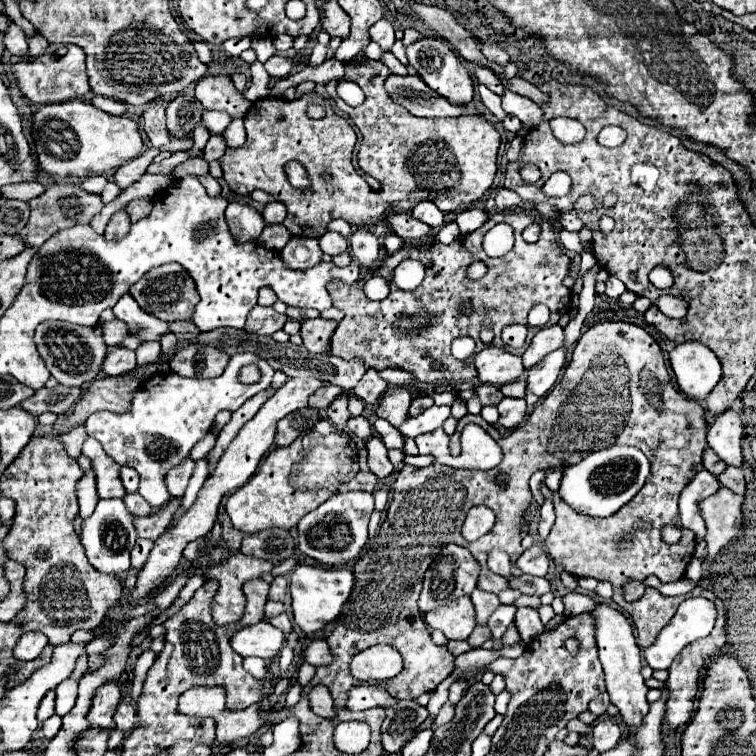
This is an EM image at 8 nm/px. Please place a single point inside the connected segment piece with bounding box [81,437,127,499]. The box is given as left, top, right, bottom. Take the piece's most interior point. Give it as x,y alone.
109,484

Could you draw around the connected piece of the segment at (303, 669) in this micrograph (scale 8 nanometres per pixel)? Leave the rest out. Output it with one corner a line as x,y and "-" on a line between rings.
301,663
299,673
297,673
297,681
305,687
305,685
313,679
313,675
315,675
315,667
313,667
313,665
309,665
309,663

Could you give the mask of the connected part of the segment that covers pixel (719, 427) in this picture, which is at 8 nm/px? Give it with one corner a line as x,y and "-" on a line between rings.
727,409
711,421
707,429
707,443
727,465
741,467
743,465
741,435
743,423
739,415
733,409

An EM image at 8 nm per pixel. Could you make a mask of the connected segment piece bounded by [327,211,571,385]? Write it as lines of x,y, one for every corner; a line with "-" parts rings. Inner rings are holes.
537,211
535,213
495,213
481,229
457,237
453,243
443,245
439,239
431,237
425,241
429,245
427,251
421,251
415,243
405,243
405,247
385,259
385,265
377,269
375,275
381,275
389,281
391,293
383,301
371,301
363,293
363,281
355,281
355,285
347,285
341,281
331,281
327,285
329,295
333,297
333,305
345,311
343,321
339,321
337,331
331,339
331,355
343,357
343,359
363,359
373,369
403,369
413,375
415,381
443,385
443,383
461,383
475,379
475,365
473,357
469,361
457,361
451,355
451,341
459,335
469,335
475,339
475,353
481,351
485,345
479,339
479,331
483,327
489,327
495,331
493,345
511,351
513,347
505,345
501,341
503,327
511,323
523,323
527,325
527,313
533,305
545,303
551,311
551,317
547,325
555,325
563,313
571,309
571,289
563,285
563,279
569,275
571,259
563,253
559,245
559,235
555,225
549,219
543,219
-
499,221
505,221
515,231
515,247
503,255
503,257
489,257
481,243
483,235
497,225
-
531,223
539,223
543,227
541,237
537,243
527,243
523,239
523,229
-
405,259
417,259
425,267
425,279
415,291
401,291
393,283
393,269
405,261
-
475,261
481,261
487,265
487,273
483,279
471,281
465,273
467,267
-
461,303
471,303
471,313
463,315
459,311
-
401,315
433,315
433,325
411,333
403,333
401,329
393,327
393,323
-
433,363
441,363
441,369
433,369

